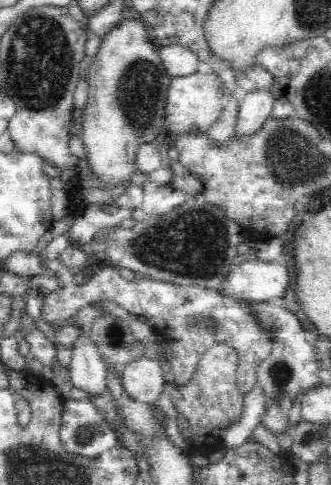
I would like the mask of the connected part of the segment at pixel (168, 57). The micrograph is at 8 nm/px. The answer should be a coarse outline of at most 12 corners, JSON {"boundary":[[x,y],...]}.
{"boundary":[[183,45],[158,48],[162,65],[173,77],[202,69],[195,53]]}

